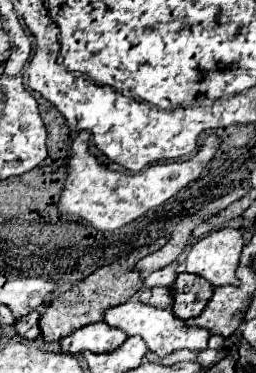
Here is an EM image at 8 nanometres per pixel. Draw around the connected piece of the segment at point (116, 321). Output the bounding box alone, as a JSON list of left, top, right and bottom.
[104,299,210,357]

